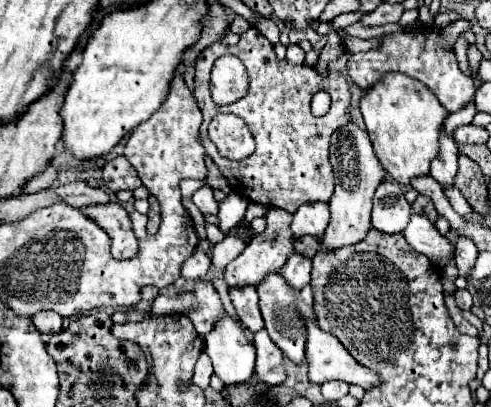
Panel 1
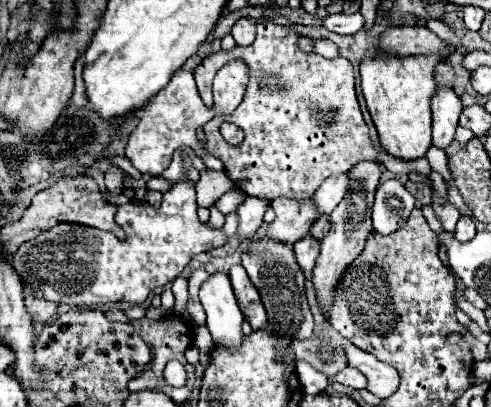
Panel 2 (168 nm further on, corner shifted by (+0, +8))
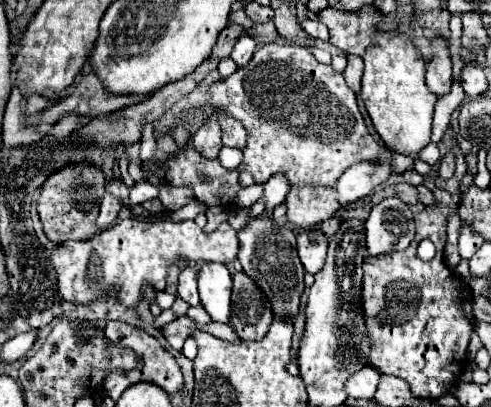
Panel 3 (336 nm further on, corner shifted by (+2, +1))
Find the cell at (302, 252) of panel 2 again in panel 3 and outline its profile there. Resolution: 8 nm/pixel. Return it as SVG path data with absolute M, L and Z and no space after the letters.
M320 227L302 229L298 233L298 255L308 273L316 275L322 269L324 259L326 259L328 241L330 239L320 231Z

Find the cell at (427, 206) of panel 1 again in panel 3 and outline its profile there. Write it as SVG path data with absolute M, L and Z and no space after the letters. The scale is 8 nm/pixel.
M398 183L394 191L396 191L396 197L404 199L406 203L416 203L416 201L418 201L418 193L416 193L416 187L412 187L412 185L406 185L406 183Z

